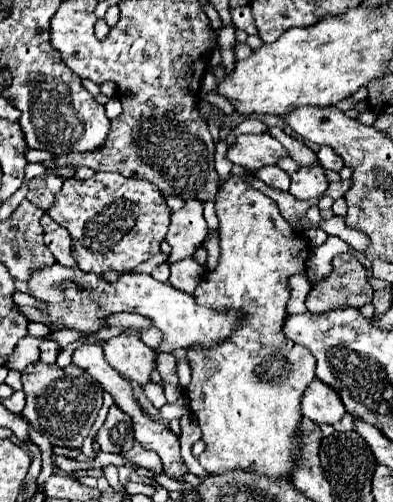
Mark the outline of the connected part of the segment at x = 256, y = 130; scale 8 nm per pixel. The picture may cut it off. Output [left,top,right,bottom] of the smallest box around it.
[227,119,266,148]

